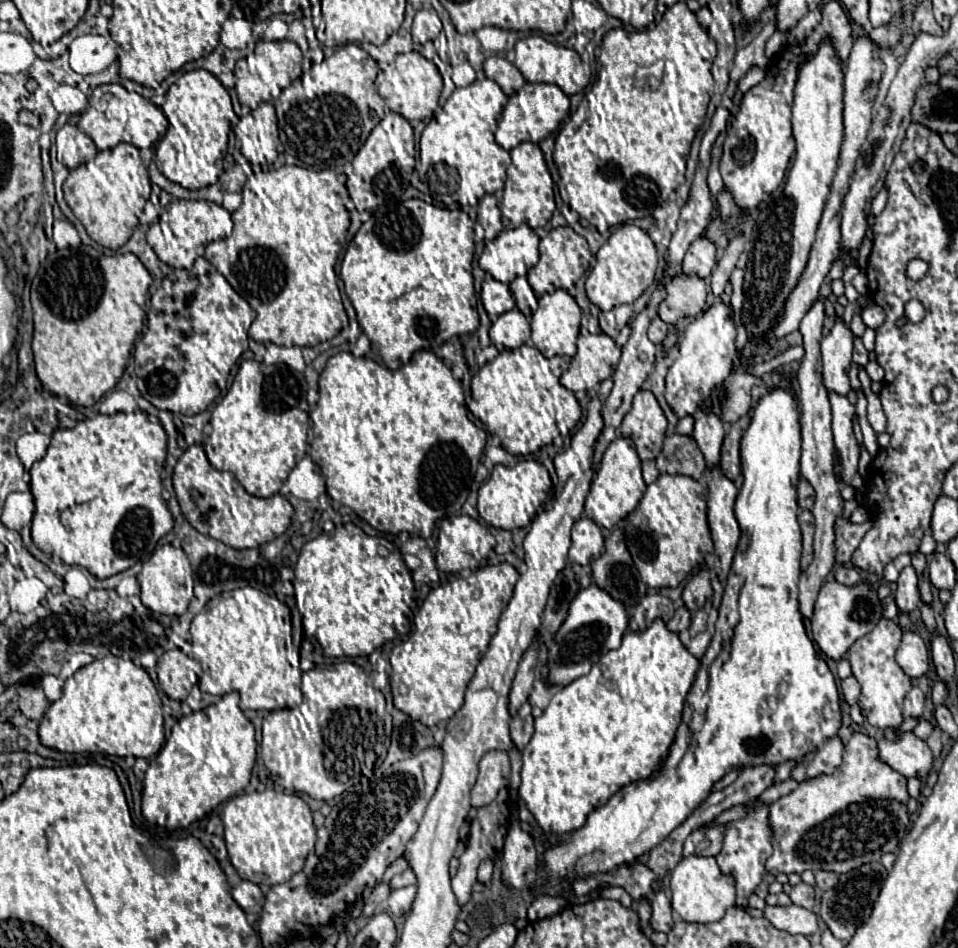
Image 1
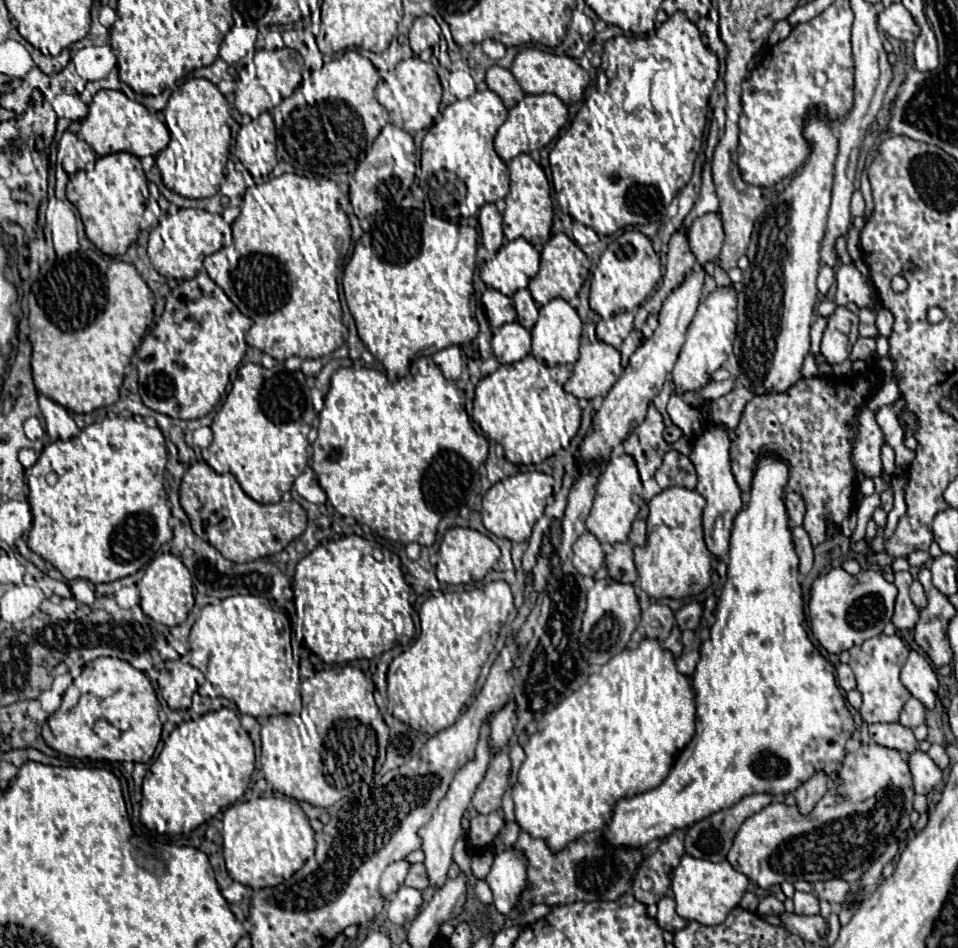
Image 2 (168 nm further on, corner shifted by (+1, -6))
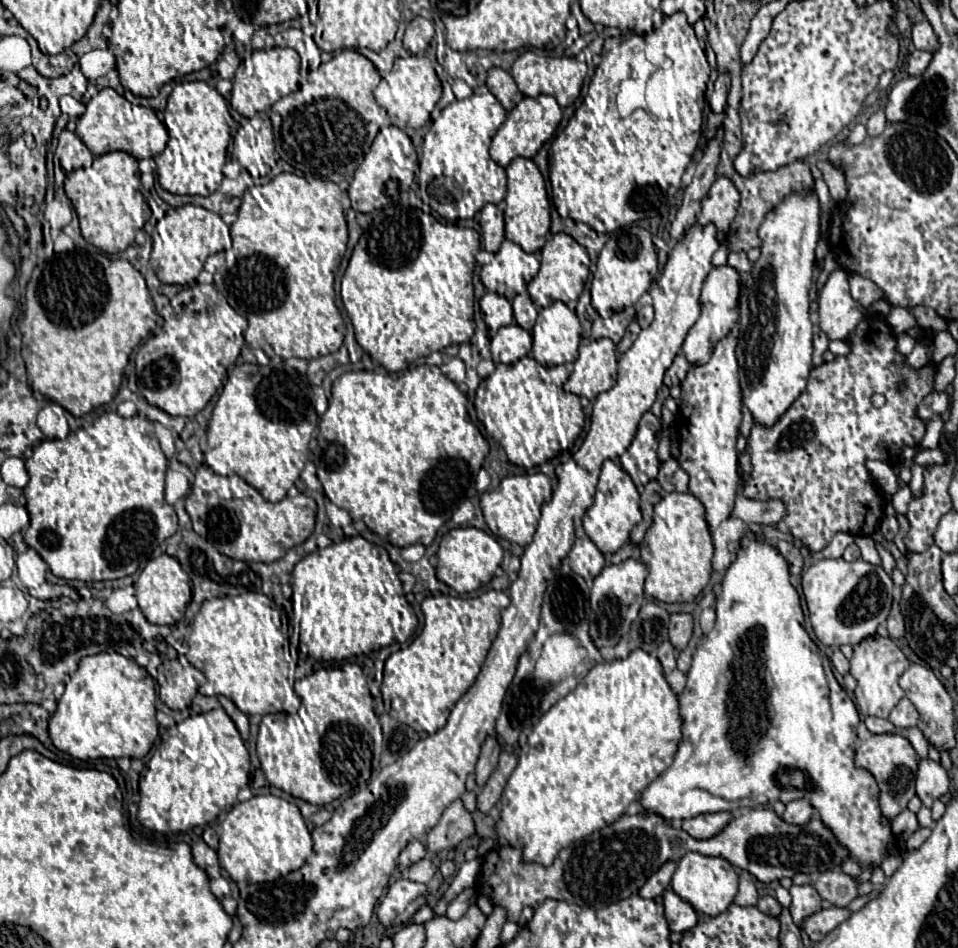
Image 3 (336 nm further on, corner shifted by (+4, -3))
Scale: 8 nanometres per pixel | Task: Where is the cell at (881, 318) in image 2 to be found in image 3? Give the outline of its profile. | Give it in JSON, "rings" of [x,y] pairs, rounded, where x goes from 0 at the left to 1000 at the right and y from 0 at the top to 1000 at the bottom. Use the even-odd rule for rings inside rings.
{"rings":[[[931,324],[925,339],[927,343],[931,343],[931,347],[935,347],[935,351],[946,351],[950,345],[956,343],[954,332],[946,324]]]}

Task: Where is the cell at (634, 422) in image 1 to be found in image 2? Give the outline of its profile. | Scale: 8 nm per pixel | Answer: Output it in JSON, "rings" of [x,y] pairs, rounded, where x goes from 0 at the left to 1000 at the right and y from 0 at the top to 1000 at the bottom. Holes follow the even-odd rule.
{"rings":[[[677,426],[673,443],[659,454],[659,458],[650,464],[650,473],[665,487],[667,500],[671,506],[682,504],[684,496],[690,489],[690,483],[700,470],[692,464],[692,439],[686,435],[682,426]]]}

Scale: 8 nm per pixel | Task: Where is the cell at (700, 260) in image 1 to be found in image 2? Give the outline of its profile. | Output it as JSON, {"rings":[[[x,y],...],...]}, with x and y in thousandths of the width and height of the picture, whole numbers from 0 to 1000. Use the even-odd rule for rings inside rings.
{"rings":[[[736,226],[723,234],[719,245],[719,262],[732,281],[751,270],[755,249],[757,245],[751,226]]]}

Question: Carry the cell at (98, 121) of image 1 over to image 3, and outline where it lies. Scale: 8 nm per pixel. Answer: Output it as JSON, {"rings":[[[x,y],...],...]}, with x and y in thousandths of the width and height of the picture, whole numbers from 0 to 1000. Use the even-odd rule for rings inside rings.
{"rings":[[[106,94],[100,102],[96,102],[96,107],[92,107],[90,119],[81,126],[79,142],[98,164],[115,159],[132,159],[142,168],[163,166],[165,161],[171,159],[175,149],[175,138],[171,130],[163,123],[161,115],[138,111],[119,94]]]}

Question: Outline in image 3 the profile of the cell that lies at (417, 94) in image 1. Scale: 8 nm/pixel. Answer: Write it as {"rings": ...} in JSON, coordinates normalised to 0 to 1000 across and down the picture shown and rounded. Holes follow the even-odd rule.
{"rings":[[[416,23],[411,42],[402,51],[411,50],[411,54],[418,52],[418,59],[423,61],[413,60],[413,62],[409,62],[407,75],[399,77],[395,73],[399,84],[390,97],[390,102],[392,103],[392,109],[403,115],[409,132],[413,132],[418,136],[422,136],[422,134],[438,136],[443,130],[449,128],[449,119],[453,117],[457,104],[461,102],[461,90],[459,90],[459,83],[457,83],[457,79],[455,79],[455,75],[453,75],[453,71],[451,71],[447,60],[434,59],[422,51],[420,41],[425,26],[423,23]]]}

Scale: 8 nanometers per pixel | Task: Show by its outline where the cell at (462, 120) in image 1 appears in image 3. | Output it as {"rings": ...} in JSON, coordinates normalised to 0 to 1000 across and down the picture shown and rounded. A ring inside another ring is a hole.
{"rings":[[[514,98],[493,100],[482,107],[474,107],[459,117],[459,123],[451,130],[443,145],[441,168],[438,168],[438,199],[447,204],[447,216],[466,233],[478,233],[495,229],[505,214],[522,214],[528,208],[528,180],[514,170],[509,164],[511,149],[518,142],[520,134],[526,130],[528,117]]]}

